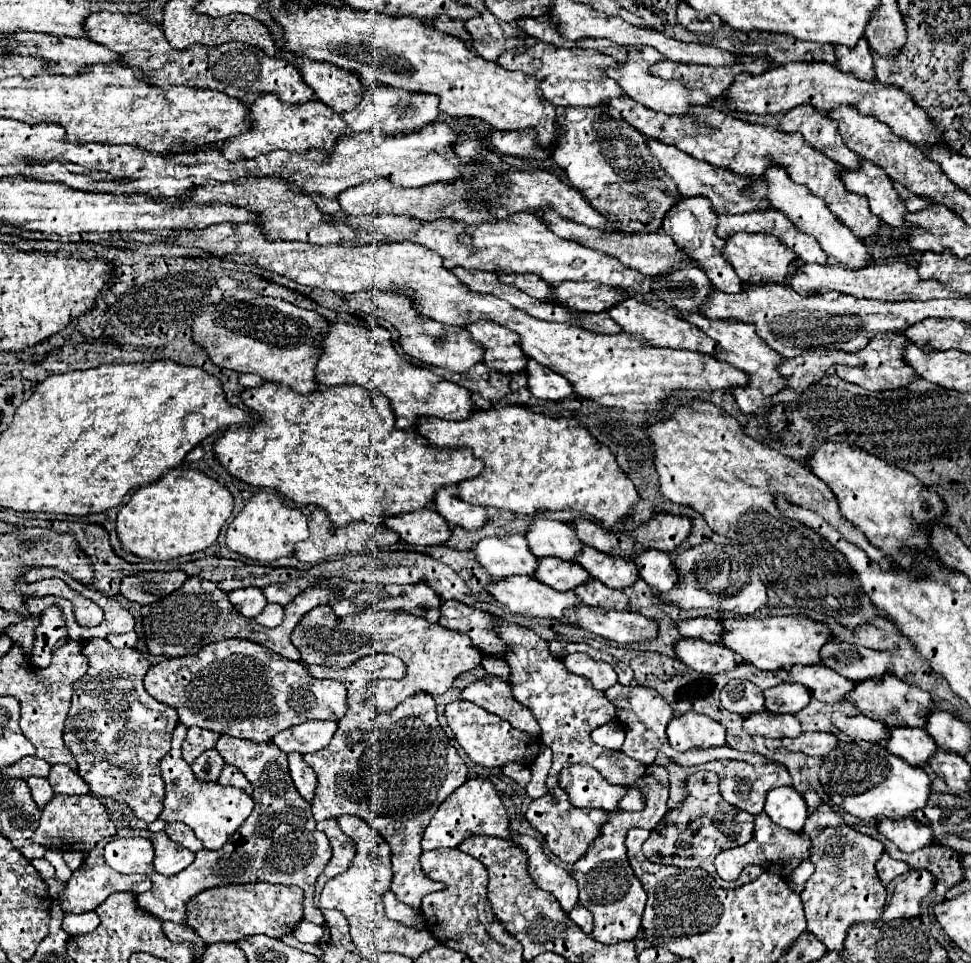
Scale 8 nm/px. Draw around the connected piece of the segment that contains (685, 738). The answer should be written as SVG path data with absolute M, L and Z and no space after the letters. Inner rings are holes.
M687 711L687 715L675 717L675 749L687 751L691 747L713 747L713 745L725 745L725 727L713 721L711 717Z

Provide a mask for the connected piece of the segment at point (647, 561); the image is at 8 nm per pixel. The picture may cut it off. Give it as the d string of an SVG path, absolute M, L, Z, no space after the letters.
M643 551L637 559L639 577L655 591L655 593L667 593L675 583L679 581L679 575L663 551Z

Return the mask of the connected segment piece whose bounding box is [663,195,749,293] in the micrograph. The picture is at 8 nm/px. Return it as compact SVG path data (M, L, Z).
M697 195L691 199L687 199L687 197L677 199L675 207L671 207L671 211L663 219L663 233L669 235L675 241L675 245L681 247L681 251L687 253L705 271L705 275L711 279L715 289L719 289L723 293L739 293L749 283L743 283L735 275L733 267L723 259L723 255L721 255L723 241L715 235L715 227L717 227L717 215L711 211L711 201L703 199L703 195Z

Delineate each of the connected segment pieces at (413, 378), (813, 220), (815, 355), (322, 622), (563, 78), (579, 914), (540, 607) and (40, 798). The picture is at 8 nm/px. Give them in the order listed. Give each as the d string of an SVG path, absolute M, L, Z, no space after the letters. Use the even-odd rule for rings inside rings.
M331 323L323 341L323 355L317 363L317 381L327 387L361 385L369 391L383 393L395 411L395 425L399 429L415 429L419 417L439 419L469 419L475 411L473 395L463 385L447 381L423 367L403 359L391 341L391 333L383 327L361 327L349 323Z
M769 163L767 171L759 177L767 183L767 197L769 197L769 203L771 207L783 211L799 231L803 231L805 235L817 239L821 243L821 249L835 261L851 267L851 269L859 269L859 267L865 267L867 261L869 261L869 251L867 251L867 245L863 239L855 237L843 223L837 221L837 217L827 209L825 201L819 199L817 195L813 195L807 187L803 185L797 185L789 175L787 171L783 171L783 167L775 167L775 163Z
M809 349L797 357L785 359L779 363L779 375L787 379L787 387L773 395L773 403L793 401L805 387L819 381L823 373L833 371L835 365L861 365L861 359L853 353L839 349Z
M319 605L315 611L311 609L299 625L291 633L293 645L301 653L301 661L305 665L317 663L327 665L333 669L347 667L349 663L355 663L357 659L383 651L397 655L405 667L407 677L403 681L377 681L369 687L365 699L369 705L375 707L375 711L393 711L405 697L427 691L431 695L445 693L453 679L481 663L479 651L471 647L471 639L459 631L443 629L437 623L427 623L423 617L415 617L411 613L387 613L387 611L371 611L361 615L347 615L337 617L329 605Z
M537 41L529 45L523 53L505 51L497 63L509 71L523 71L525 75L535 75L545 99L557 107L597 107L607 103L607 99L623 97L623 89L619 87L619 83L615 83L615 79L607 75L607 67L615 67L617 59L599 51L557 49L549 43Z
M579 903L573 907L573 911L569 911L569 917L571 917L585 933L591 933L591 929L593 929L593 915L591 915L587 909L583 909Z
M509 577L501 581L493 581L487 585L487 591L503 603L511 613L527 615L527 617L543 617L561 621L565 609L583 605L575 591L555 591L545 583L539 583L535 577Z
M33 775L33 777L27 779L27 785L29 785L31 795L33 795L33 799L35 799L35 803L37 803L39 807L45 807L47 799L53 797L53 789L49 787L49 781L47 781L45 777L35 777L35 775Z

